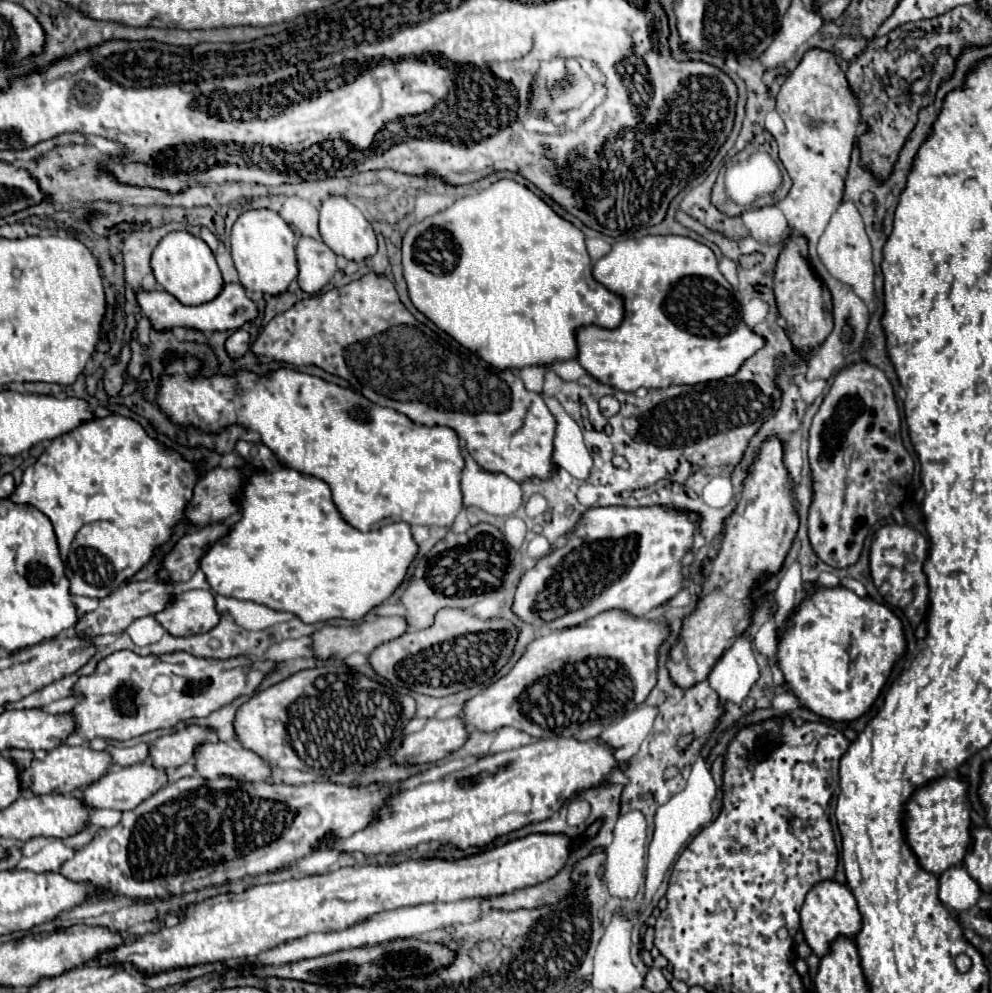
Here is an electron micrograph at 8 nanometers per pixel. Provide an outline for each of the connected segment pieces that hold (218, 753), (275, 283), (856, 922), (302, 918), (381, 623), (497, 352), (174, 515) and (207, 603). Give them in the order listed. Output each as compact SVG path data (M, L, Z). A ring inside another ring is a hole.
M204 742L194 750L196 772L210 780L218 776L238 778L240 782L270 780L270 766L254 752L230 742Z
M268 208L246 210L238 216L232 228L232 258L240 276L240 284L248 292L266 292L280 294L288 288L288 284L298 276L296 266L296 236L292 228L284 222L284 218Z
M822 880L822 882L814 884L810 888L810 892L806 894L804 906L800 910L800 926L802 926L808 946L812 948L812 952L816 956L826 954L826 946L838 934L846 934L848 938L854 938L854 934L858 934L858 926L862 926L862 924L860 924L860 914L856 908L856 898L852 896L850 888L836 880Z
M530 834L456 862L440 858L406 860L396 866L340 868L320 876L250 886L240 894L218 894L186 906L178 914L178 924L174 926L166 926L164 918L158 918L154 930L136 936L132 942L100 952L96 962L100 962L100 966L128 962L136 970L142 970L142 974L154 976L176 968L256 956L286 940L304 938L310 932L342 930L382 910L396 910L422 902L458 902L466 898L498 896L516 888L534 886L552 878L564 866L568 852L570 840L564 834Z
M388 616L388 618L374 618L374 620L364 620L360 624L352 624L352 626L322 626L320 630L316 630L312 634L312 652L318 660L344 660L354 652L362 652L362 654L370 654L376 646L380 646L382 642L390 642L398 636L402 636L408 630L406 620L402 616Z
M498 180L486 190L482 190L480 194L458 198L450 208L424 218L422 222L412 224L402 238L402 268L404 268L404 278L408 284L408 294L412 304L424 316L428 316L440 330L446 330L446 334L462 342L462 346L476 352L480 358L484 358L488 364L492 364L498 370L534 366L534 362L556 362L556 360L576 358L576 338L574 338L576 328L588 324L596 324L602 328L616 328L624 318L622 300L610 290L606 290L602 284L598 284L590 274L590 258L584 246L584 234L576 226L560 218L544 200L532 194L526 186L520 186L514 180Z
M106 416L84 422L72 432L52 440L36 464L24 470L22 482L10 500L28 502L50 518L66 572L72 566L68 572L70 594L100 600L114 592L124 580L132 578L150 560L158 544L170 540L174 524L182 520L186 502L190 502L196 480L194 464L152 440L136 420Z
M188 590L174 596L154 618L172 636L192 636L212 630L220 614L214 610L214 596L210 590Z

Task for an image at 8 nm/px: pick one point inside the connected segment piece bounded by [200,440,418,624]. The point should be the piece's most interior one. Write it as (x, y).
(291, 550)

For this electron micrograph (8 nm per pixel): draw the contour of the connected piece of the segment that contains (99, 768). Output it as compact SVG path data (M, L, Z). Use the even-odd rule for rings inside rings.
M56 746L54 750L46 752L44 760L32 760L30 766L22 768L20 788L30 794L74 794L80 788L96 782L106 770L110 768L110 754L108 752L94 752L88 746Z

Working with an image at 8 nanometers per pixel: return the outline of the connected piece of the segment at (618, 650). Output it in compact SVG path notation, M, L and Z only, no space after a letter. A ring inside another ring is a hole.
M622 610L602 612L582 626L554 630L532 640L506 676L466 700L460 718L466 726L474 726L482 732L512 726L536 738L546 738L548 734L572 736L580 728L592 724L606 726L610 720L624 716L646 700L656 682L656 650L666 636L668 626L664 622L630 618L628 614L622 614Z

